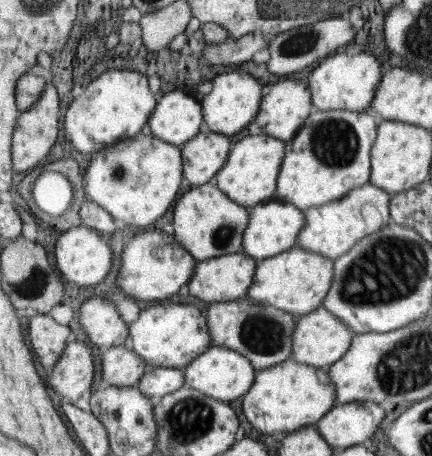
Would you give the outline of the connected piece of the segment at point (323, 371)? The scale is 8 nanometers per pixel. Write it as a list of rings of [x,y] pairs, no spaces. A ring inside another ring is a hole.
[[[287,359],[257,373],[256,383],[241,399],[243,413],[257,431],[281,437],[323,419],[336,405],[336,388],[327,368]]]

